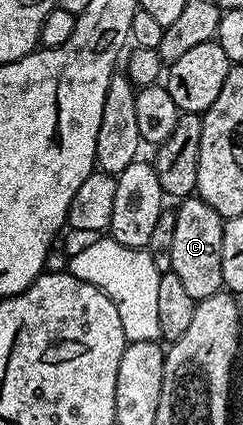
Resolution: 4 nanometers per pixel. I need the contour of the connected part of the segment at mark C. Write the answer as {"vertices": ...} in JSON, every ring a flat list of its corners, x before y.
{"vertices":[[197,196,183,198,176,206,176,233,172,236,172,264,170,270,180,276,188,296,194,298,195,303,203,302,208,296,219,293,223,289,222,269,220,268,220,247,224,245,224,219,213,210,210,205]]}

